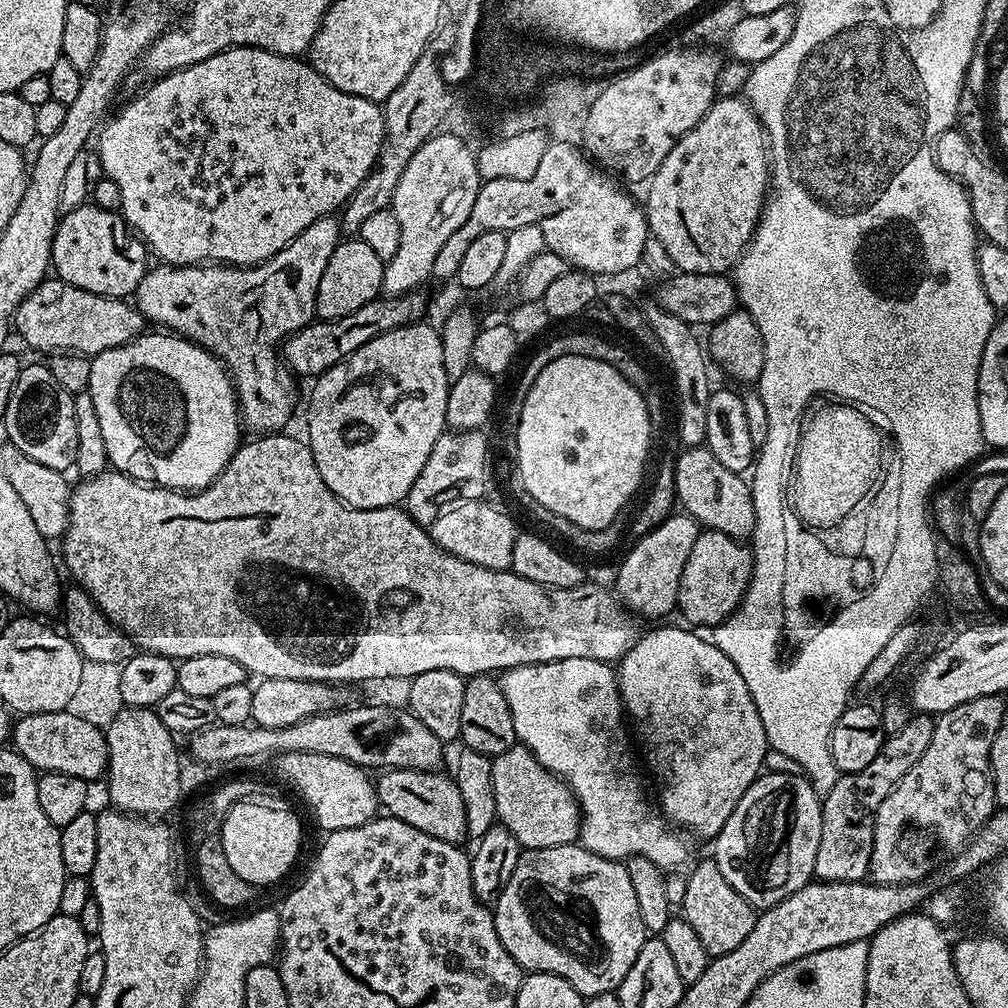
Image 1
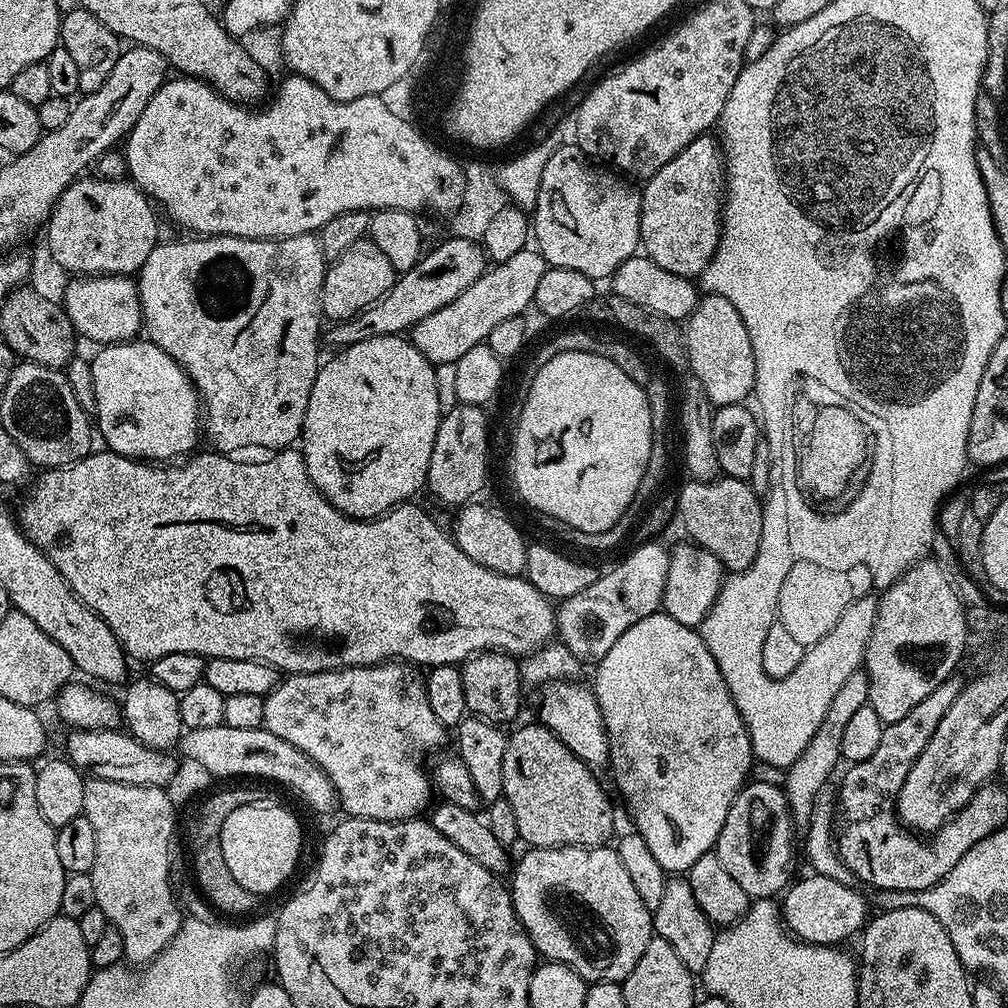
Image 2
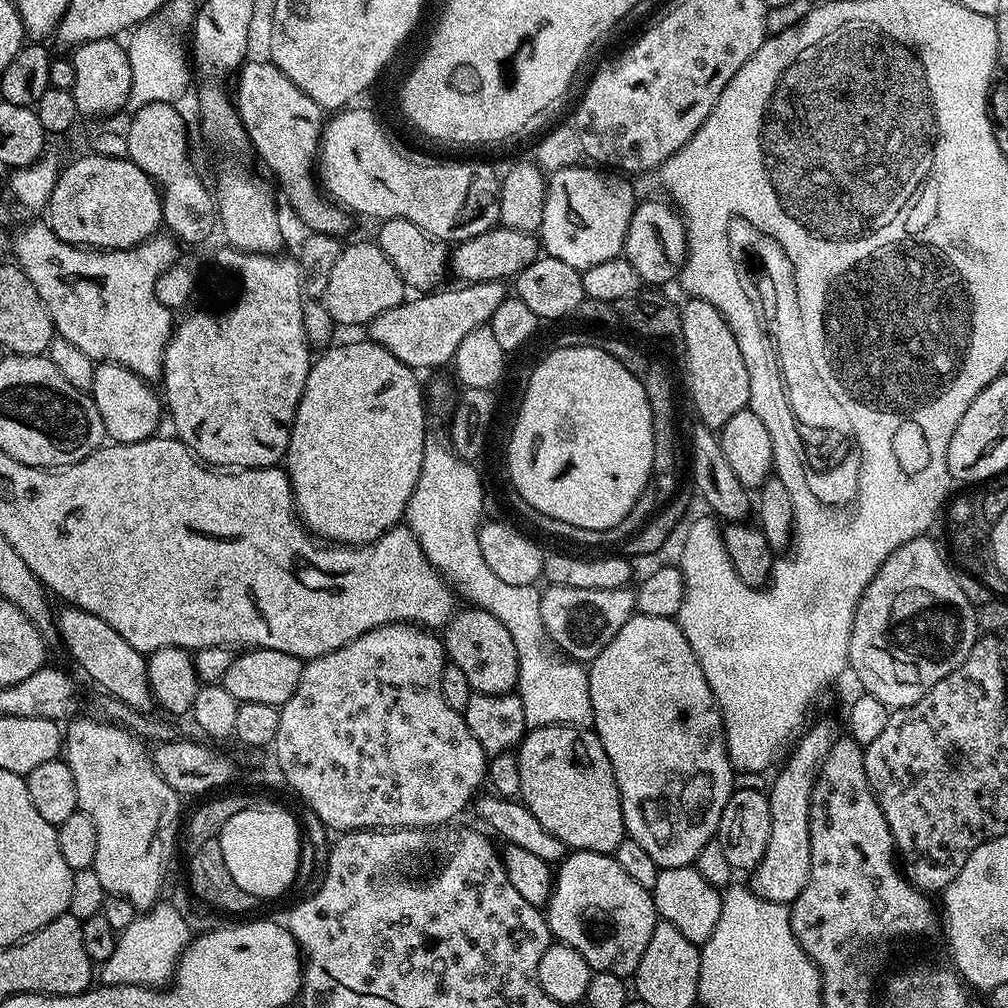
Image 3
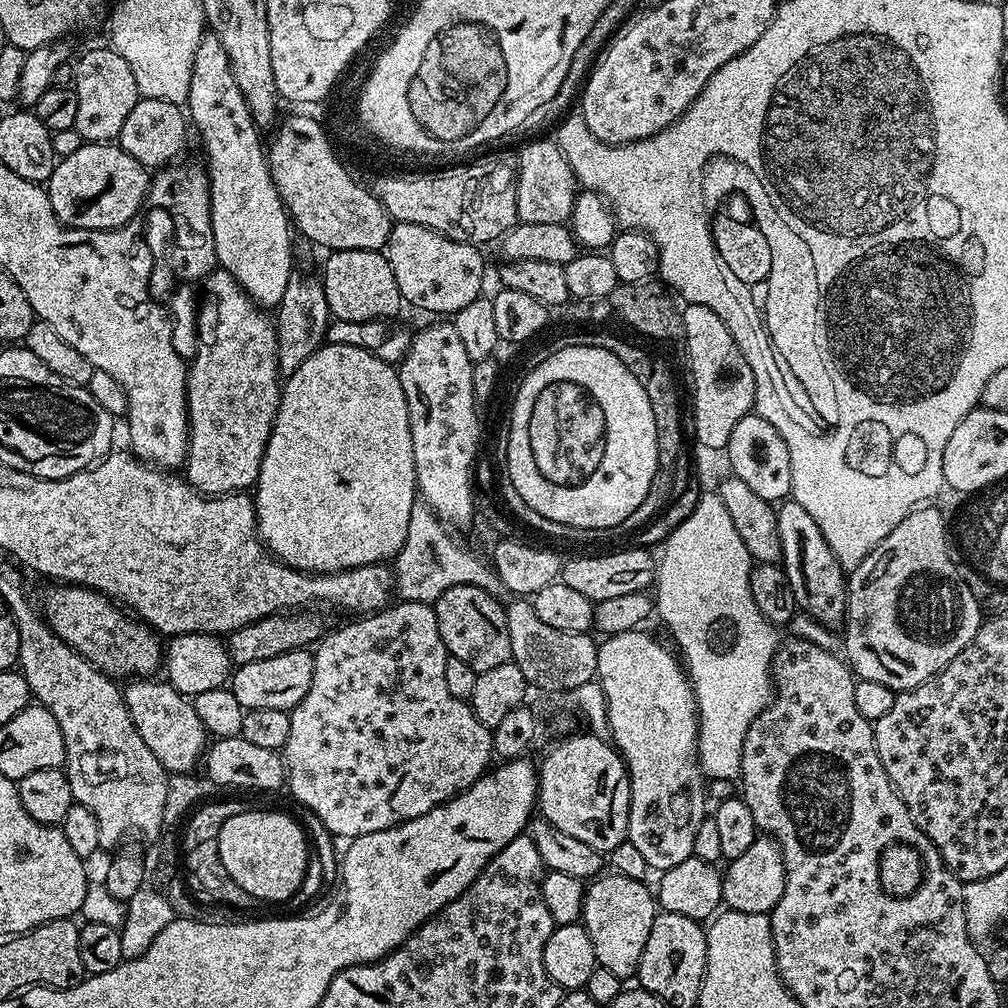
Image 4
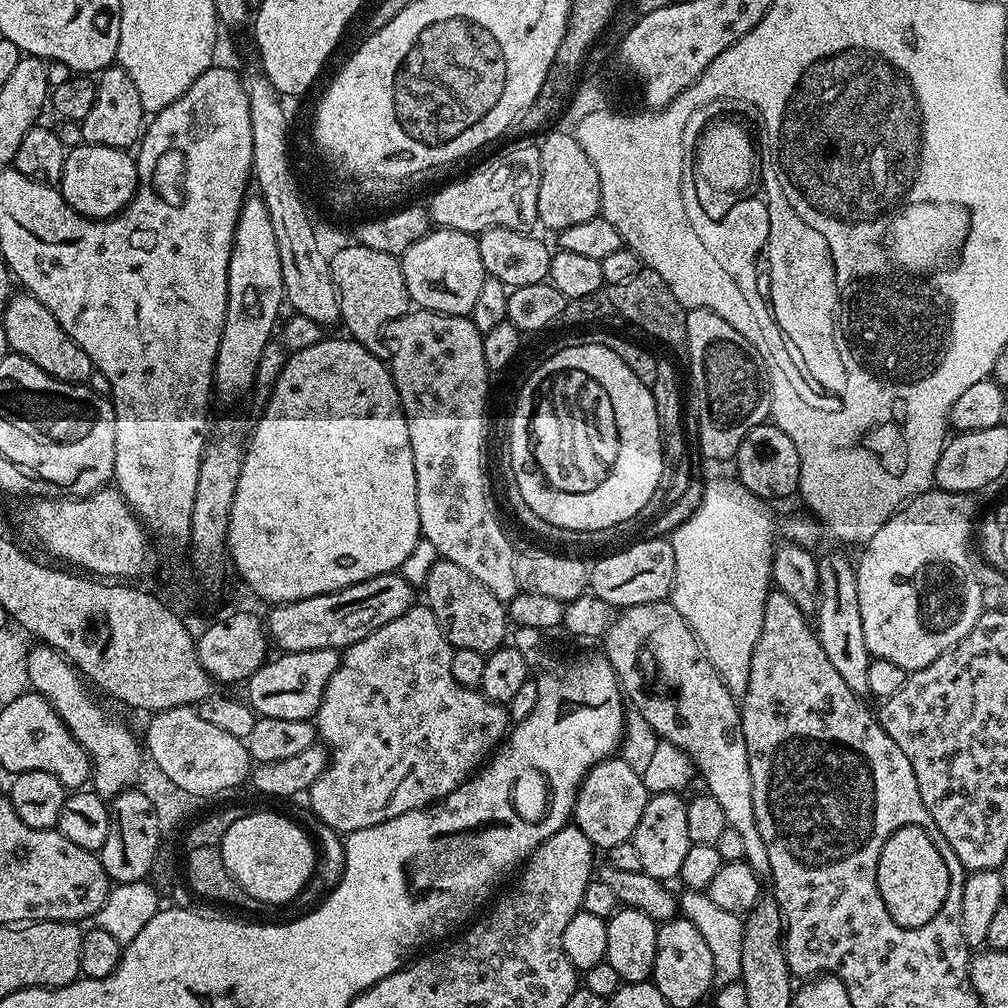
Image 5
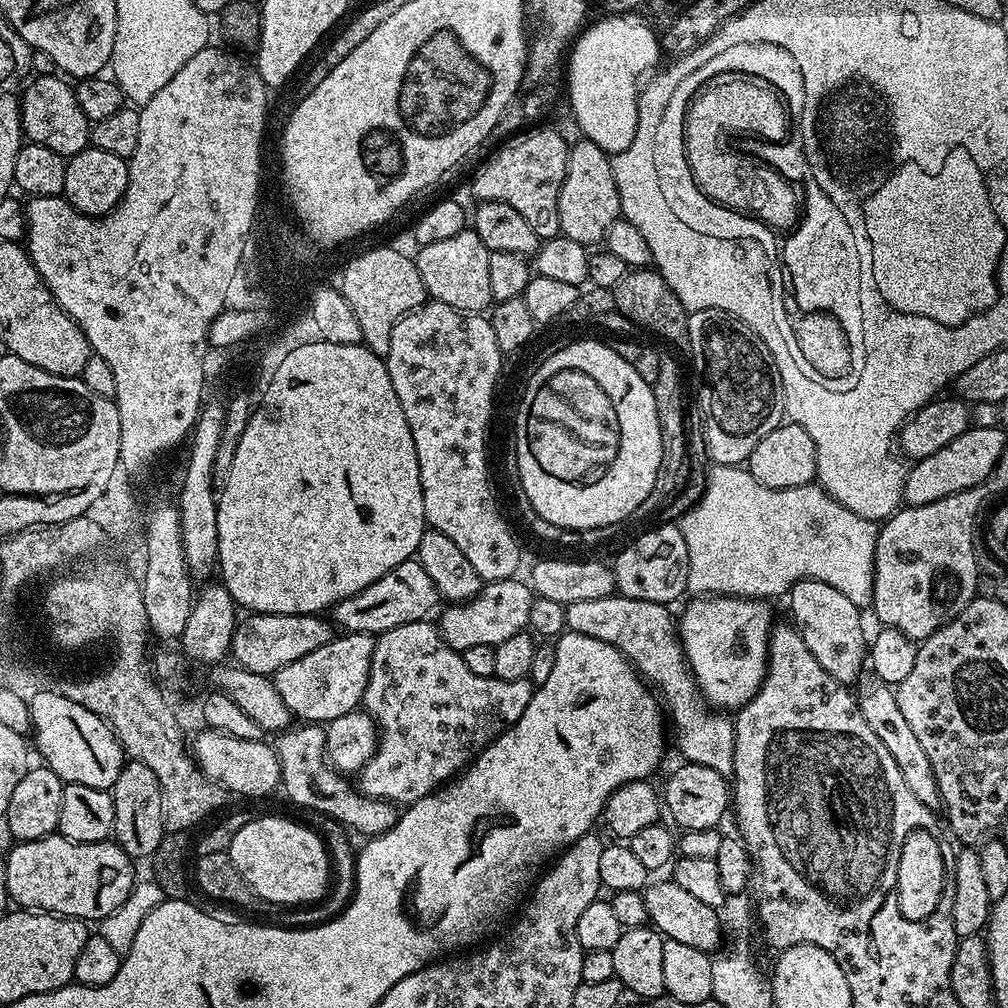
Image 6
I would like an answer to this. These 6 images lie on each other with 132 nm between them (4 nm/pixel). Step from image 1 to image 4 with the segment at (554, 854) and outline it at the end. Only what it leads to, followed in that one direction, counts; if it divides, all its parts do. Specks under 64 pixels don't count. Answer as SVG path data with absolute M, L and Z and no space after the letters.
M601 874L584 889L584 905L580 920L586 934L590 934L590 942L594 942L594 954L597 965L622 978L635 977L638 962L642 962L642 950L646 947L646 938L650 938L650 926L654 926L654 918L658 911L658 901L653 889L643 880L626 878L615 874Z

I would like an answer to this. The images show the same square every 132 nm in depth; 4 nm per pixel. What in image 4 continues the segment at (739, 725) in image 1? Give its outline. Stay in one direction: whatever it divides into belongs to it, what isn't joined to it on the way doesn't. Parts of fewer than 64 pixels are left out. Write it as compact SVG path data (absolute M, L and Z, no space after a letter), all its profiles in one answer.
M644 630L609 635L604 642L597 650L596 675L607 700L607 731L611 743L628 765L630 818L627 840L641 852L642 858L646 858L649 869L673 868L678 866L678 862L686 862L686 858L692 856L698 826L702 826L706 819L706 777L700 769L696 754L696 739L700 734L696 693L673 649L663 648L654 637L647 636Z

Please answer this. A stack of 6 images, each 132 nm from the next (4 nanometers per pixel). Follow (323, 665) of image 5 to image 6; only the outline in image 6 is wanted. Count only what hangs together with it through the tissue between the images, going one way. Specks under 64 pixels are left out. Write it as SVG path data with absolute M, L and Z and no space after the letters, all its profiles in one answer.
M371 632L340 635L326 646L318 646L318 650L298 658L298 662L290 662L290 666L282 666L282 670L275 672L276 690L293 717L304 722L327 722L342 718L342 714L350 714L361 707L366 682L370 678L376 636Z

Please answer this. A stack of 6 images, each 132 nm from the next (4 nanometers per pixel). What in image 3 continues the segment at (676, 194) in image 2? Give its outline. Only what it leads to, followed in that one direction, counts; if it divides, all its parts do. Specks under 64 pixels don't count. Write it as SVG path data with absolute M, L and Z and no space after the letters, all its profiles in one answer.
M667 199L644 200L635 205L626 230L622 255L638 270L645 285L668 284L679 277L688 257L688 229L684 226L683 215Z

